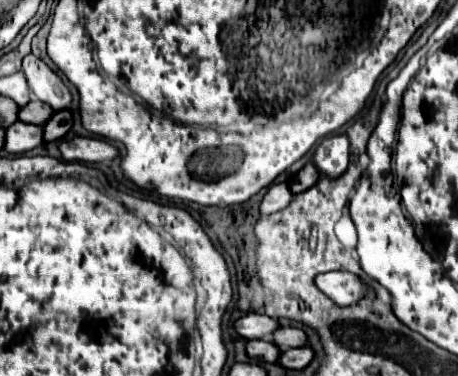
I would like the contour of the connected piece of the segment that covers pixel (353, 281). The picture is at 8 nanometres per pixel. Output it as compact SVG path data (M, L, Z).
M326 272L318 274L314 278L314 284L328 296L332 298L338 306L350 306L358 302L362 296L366 296L368 288L360 282L358 276L350 272Z

